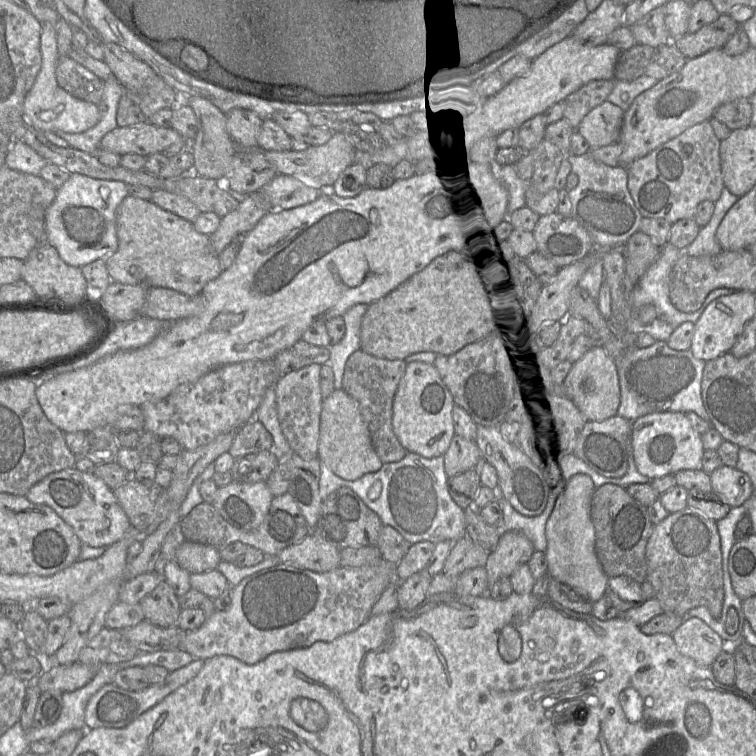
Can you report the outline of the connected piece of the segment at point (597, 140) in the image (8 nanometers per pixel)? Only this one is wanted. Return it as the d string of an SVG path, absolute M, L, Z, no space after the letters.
M607 101L593 108L575 129L588 142L590 149L618 142L624 111Z

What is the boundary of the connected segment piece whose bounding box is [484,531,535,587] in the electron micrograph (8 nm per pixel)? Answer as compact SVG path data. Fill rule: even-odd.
M502 531L484 566L488 587L500 578L509 577L519 566L526 564L534 552L533 543L522 532Z

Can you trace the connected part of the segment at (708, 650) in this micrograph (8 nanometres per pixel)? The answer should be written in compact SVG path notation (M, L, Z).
M696 617L685 619L671 635L682 655L704 667L711 667L726 645L713 629Z

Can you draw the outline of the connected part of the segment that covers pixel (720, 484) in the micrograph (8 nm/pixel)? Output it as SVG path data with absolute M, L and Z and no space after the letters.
M722 465L710 473L712 491L731 508L743 505L754 494L749 476L735 467Z

